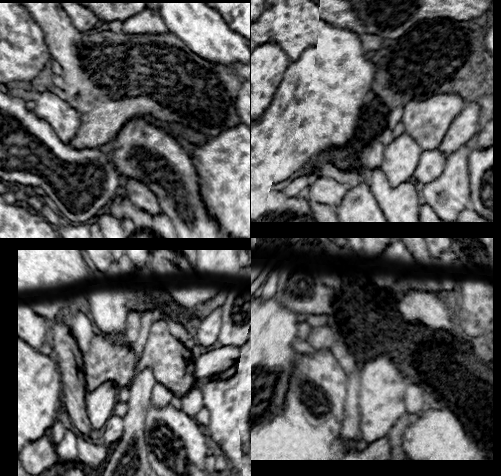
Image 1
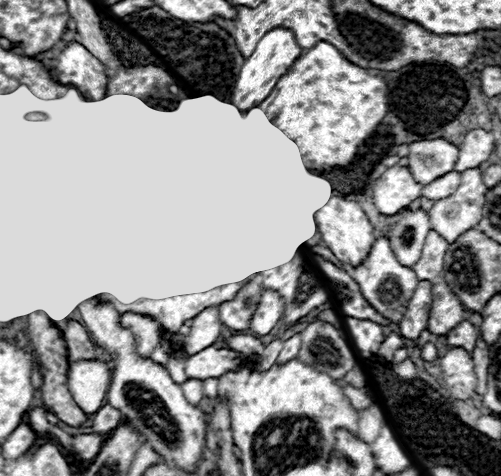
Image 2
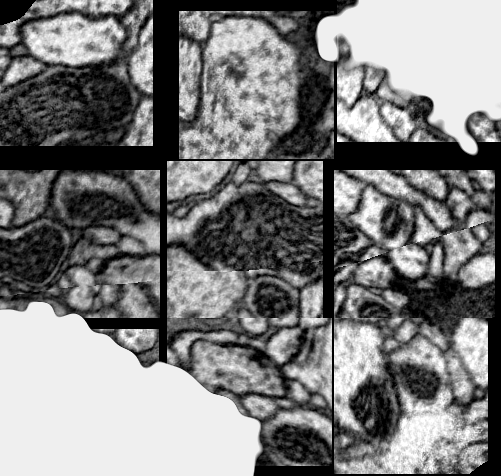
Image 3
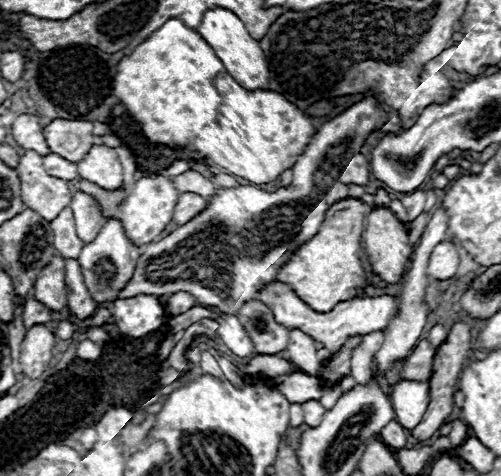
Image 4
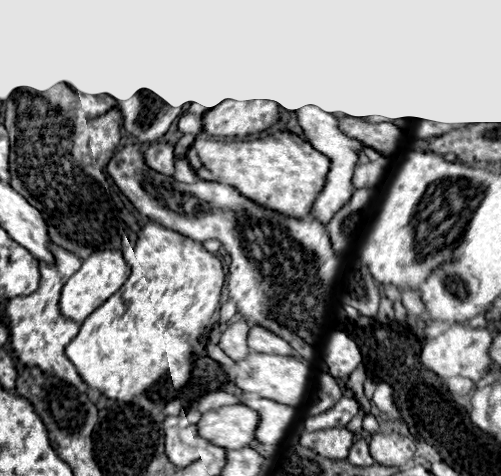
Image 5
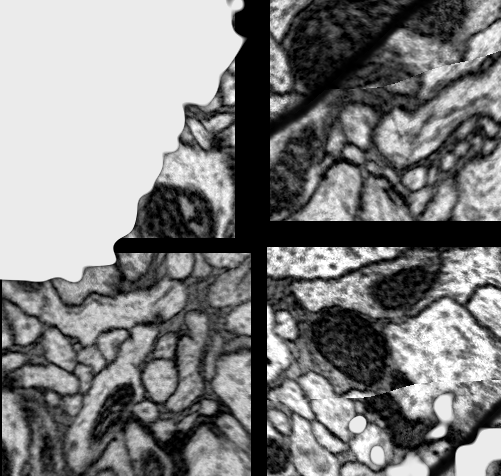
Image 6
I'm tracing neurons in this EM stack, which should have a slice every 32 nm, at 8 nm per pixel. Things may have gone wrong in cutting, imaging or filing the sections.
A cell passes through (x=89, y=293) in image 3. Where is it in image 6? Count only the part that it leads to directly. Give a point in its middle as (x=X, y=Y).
(x=414, y=180)

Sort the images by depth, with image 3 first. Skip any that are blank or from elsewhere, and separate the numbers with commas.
3, 1, 5, 4, 2, 6

